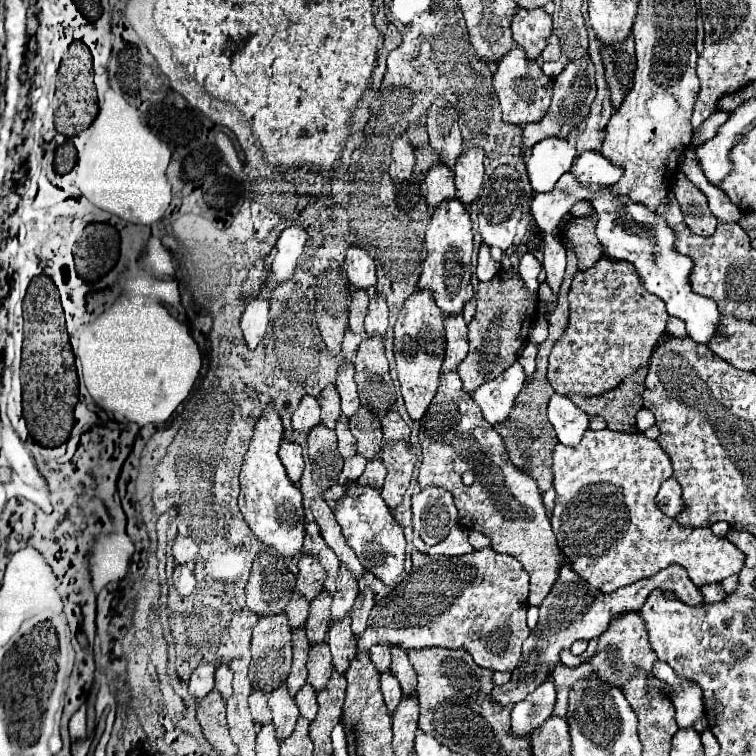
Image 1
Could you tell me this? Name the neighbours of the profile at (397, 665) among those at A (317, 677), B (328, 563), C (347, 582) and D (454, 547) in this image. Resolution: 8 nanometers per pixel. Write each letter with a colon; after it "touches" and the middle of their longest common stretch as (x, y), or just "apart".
A: apart
B: apart
C: apart
D: apart

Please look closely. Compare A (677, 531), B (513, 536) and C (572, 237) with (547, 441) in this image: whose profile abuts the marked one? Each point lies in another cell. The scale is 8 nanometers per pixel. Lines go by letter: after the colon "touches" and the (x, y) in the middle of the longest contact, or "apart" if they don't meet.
A: touches (552, 464)
B: touches (512, 461)
C: touches (575, 257)

